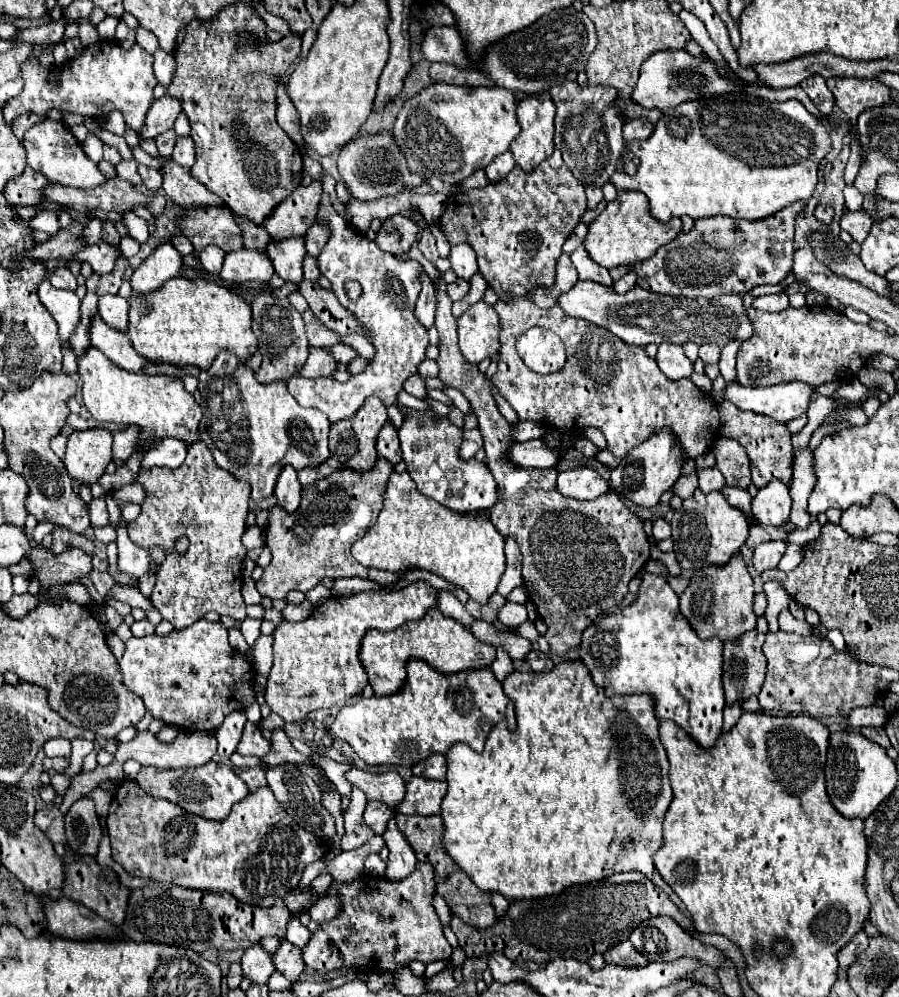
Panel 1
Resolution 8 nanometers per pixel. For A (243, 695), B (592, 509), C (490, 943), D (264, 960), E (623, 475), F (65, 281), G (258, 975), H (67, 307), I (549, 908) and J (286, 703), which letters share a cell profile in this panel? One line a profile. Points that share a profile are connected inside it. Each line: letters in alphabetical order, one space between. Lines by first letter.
A
B
C I
D G
E
F
H
J

